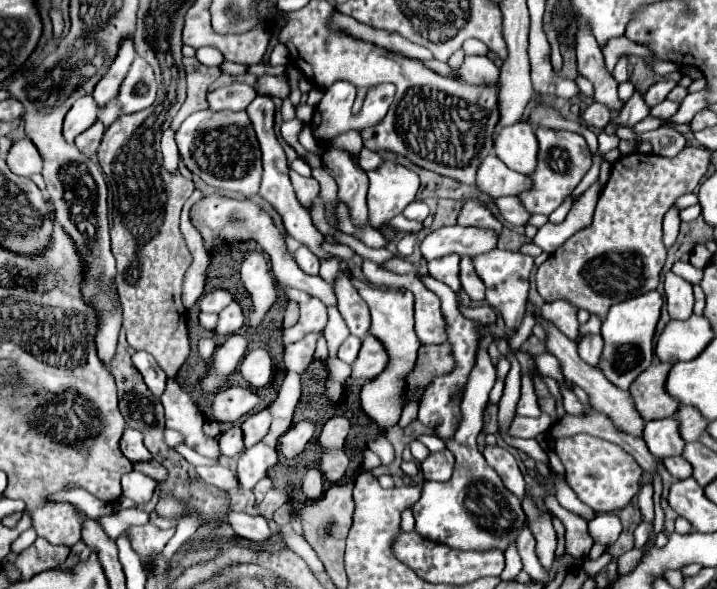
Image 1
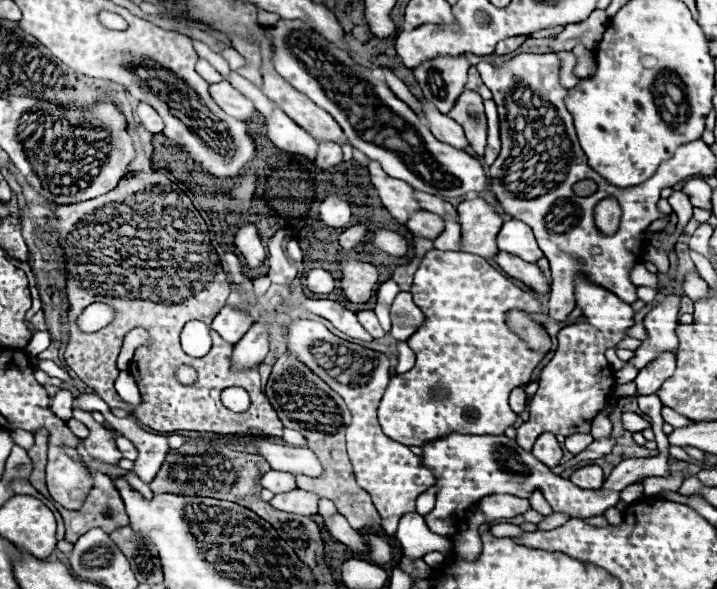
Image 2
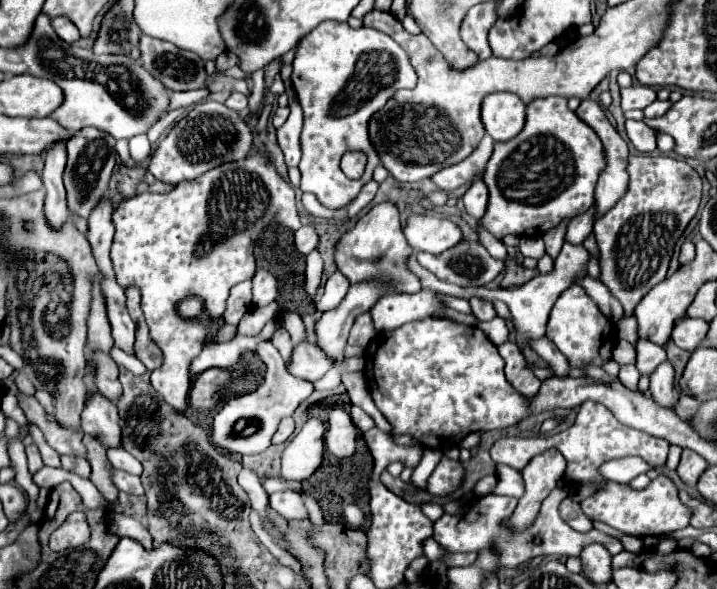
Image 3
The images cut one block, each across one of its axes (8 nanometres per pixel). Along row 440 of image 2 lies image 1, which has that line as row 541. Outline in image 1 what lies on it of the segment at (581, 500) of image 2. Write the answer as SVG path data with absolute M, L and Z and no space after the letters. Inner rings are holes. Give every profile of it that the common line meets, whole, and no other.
M486 336L480 344L476 366L470 374L468 386L462 398L462 424L454 438L446 442L448 450L456 458L454 476L448 482L424 482L422 496L414 504L414 520L416 532L432 542L446 544L450 548L462 550L506 550L516 542L520 530L526 524L526 514L522 510L520 500L506 490L500 476L486 464L482 452L476 448L476 436L482 430L482 410L488 402L488 394L496 382L496 368L488 356L490 336Z

